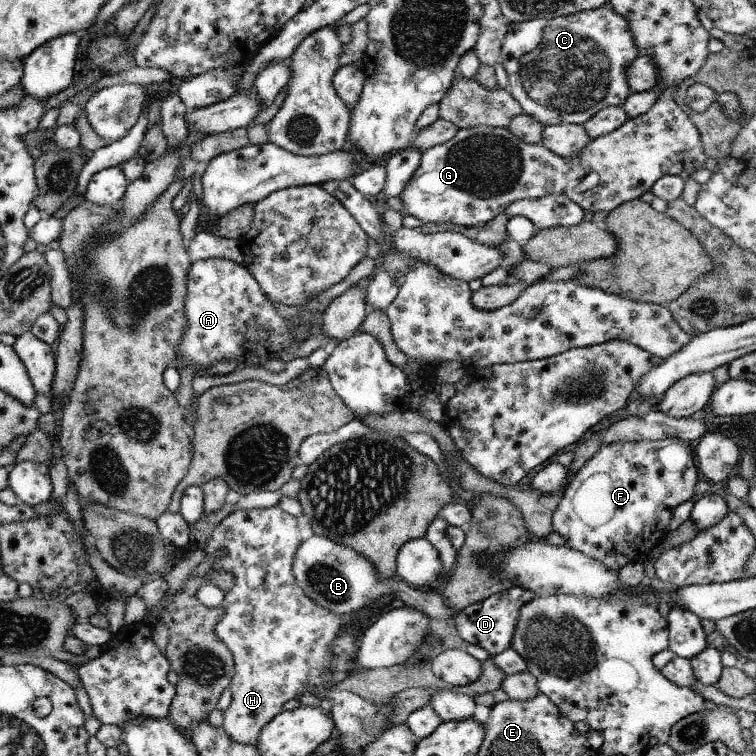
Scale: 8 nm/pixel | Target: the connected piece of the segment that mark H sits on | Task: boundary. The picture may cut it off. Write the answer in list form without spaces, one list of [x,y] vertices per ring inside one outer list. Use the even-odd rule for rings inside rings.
[[[273,506],[265,509],[236,509],[222,522],[218,522],[210,538],[199,550],[199,557],[205,554],[214,556],[211,570],[230,573],[233,576],[233,587],[225,594],[221,604],[226,614],[216,624],[215,632],[232,652],[235,668],[229,684],[232,700],[223,712],[221,726],[232,741],[240,744],[255,745],[264,726],[283,711],[283,706],[288,700],[298,699],[300,694],[309,694],[312,688],[334,688],[330,684],[332,642],[336,634],[340,634],[343,624],[339,614],[312,602],[296,584],[292,562],[302,542],[297,518],[279,506]]]

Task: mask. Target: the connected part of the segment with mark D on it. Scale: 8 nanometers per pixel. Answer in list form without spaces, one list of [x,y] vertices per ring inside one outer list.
[[[510,587],[494,593],[482,602],[471,604],[457,612],[453,620],[455,634],[465,642],[481,646],[489,652],[490,656],[496,656],[510,647],[514,630],[516,630],[516,622],[520,616],[520,608],[536,597],[536,594],[532,594],[530,590],[518,587]]]

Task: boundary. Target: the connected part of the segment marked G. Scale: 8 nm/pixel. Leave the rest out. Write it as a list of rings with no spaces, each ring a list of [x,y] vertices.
[[[677,86],[664,88],[648,112],[629,118],[618,130],[610,134],[592,139],[586,150],[582,150],[572,160],[552,154],[543,144],[522,142],[508,128],[481,126],[458,129],[456,136],[448,142],[421,152],[420,166],[412,174],[408,186],[404,186],[404,192],[400,194],[404,215],[413,216],[422,224],[452,222],[463,226],[482,226],[503,213],[512,202],[522,199],[536,200],[556,194],[565,194],[570,200],[578,203],[588,215],[595,212],[609,213],[626,201],[641,198],[662,176],[674,175],[680,176],[682,180],[689,179],[695,172],[704,169],[703,165],[708,156],[704,152],[701,134],[694,126],[693,120],[674,102],[676,88]]]

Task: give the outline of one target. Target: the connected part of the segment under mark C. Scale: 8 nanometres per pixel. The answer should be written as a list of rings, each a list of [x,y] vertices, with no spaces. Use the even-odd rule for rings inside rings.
[[[610,3],[596,8],[596,10],[584,10],[578,14],[571,14],[570,16],[559,16],[553,19],[534,19],[531,21],[522,21],[519,23],[509,23],[508,32],[503,38],[501,46],[500,62],[508,74],[508,91],[520,103],[522,111],[525,115],[535,118],[544,126],[556,126],[556,124],[574,123],[583,125],[588,122],[592,116],[600,112],[600,110],[608,108],[608,106],[621,106],[625,99],[630,95],[630,88],[628,88],[626,69],[630,62],[632,62],[640,54],[632,38],[632,32],[628,28],[628,22],[612,10]]]

